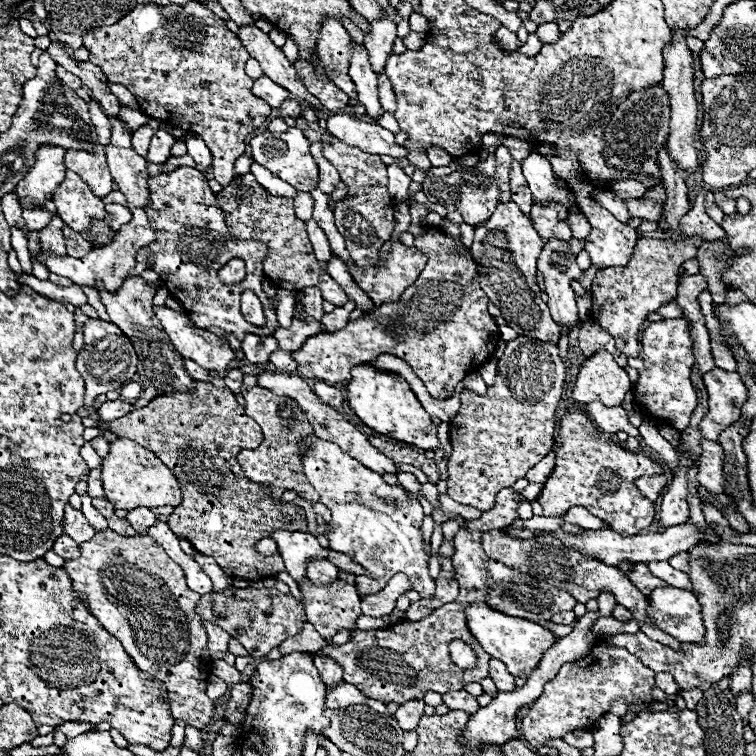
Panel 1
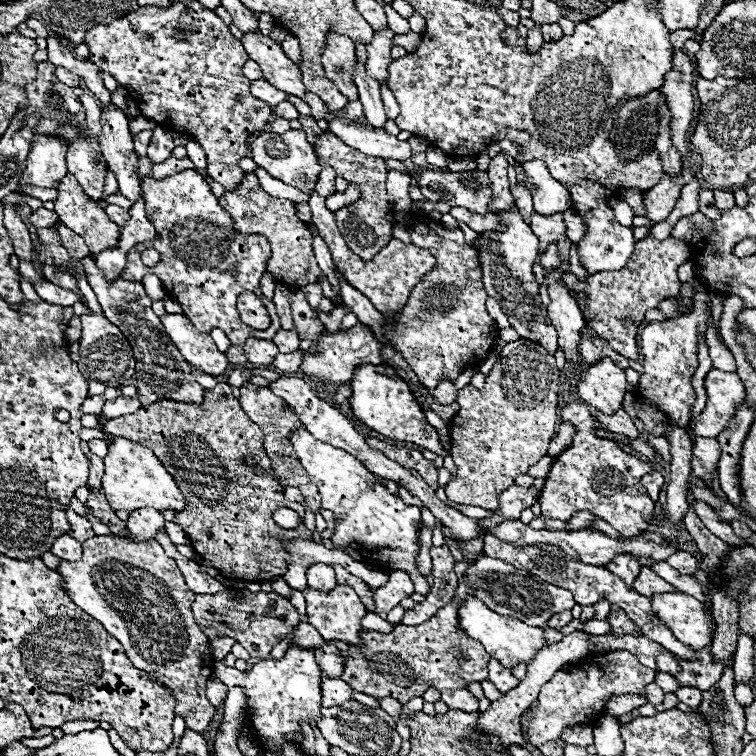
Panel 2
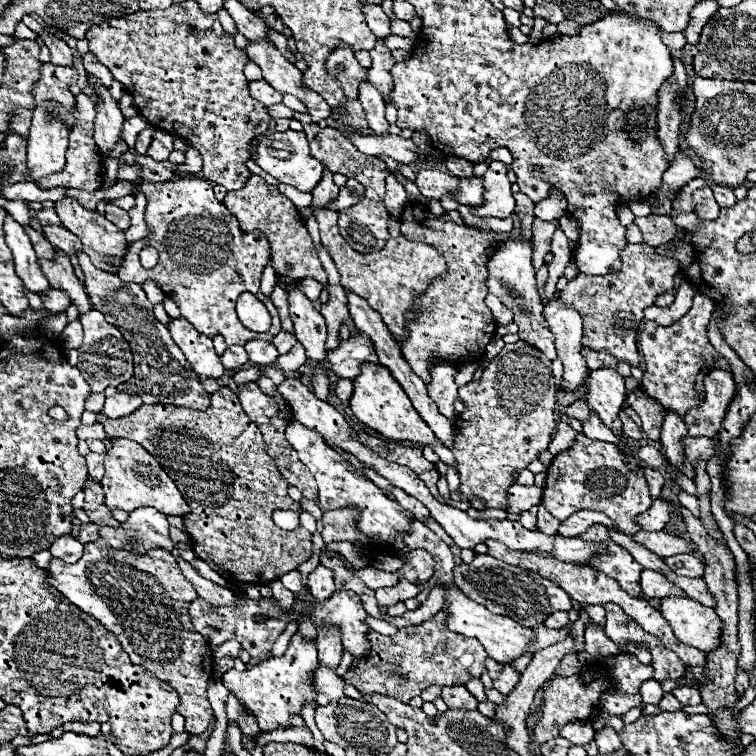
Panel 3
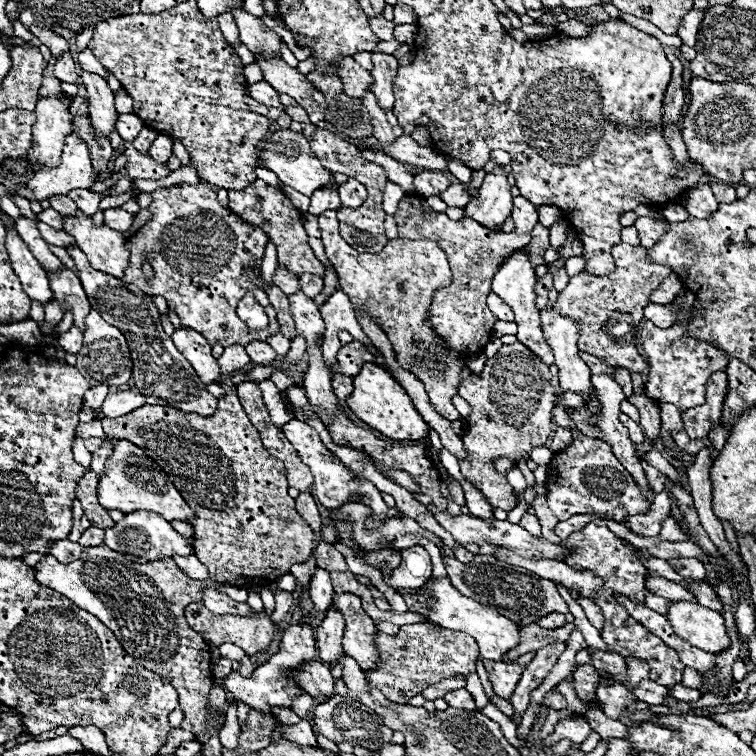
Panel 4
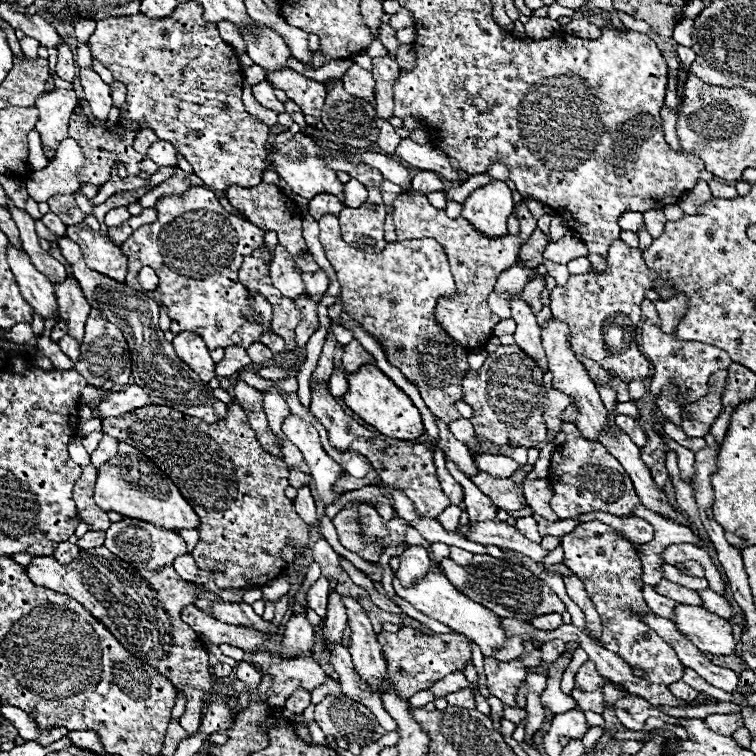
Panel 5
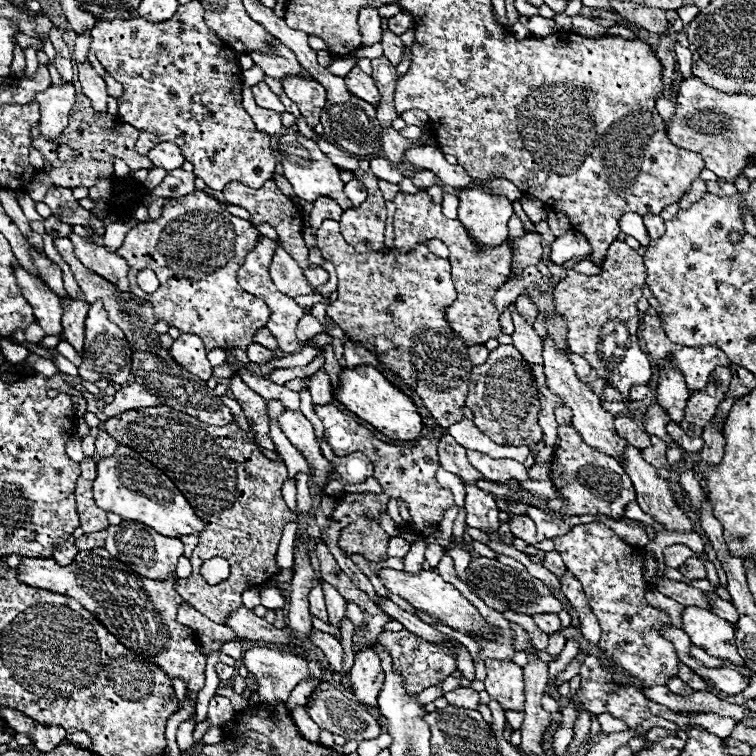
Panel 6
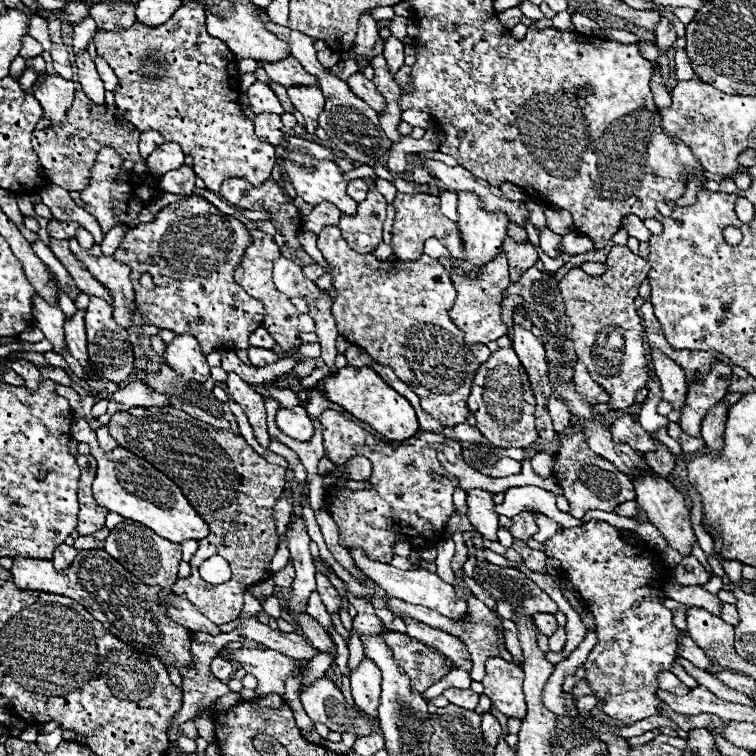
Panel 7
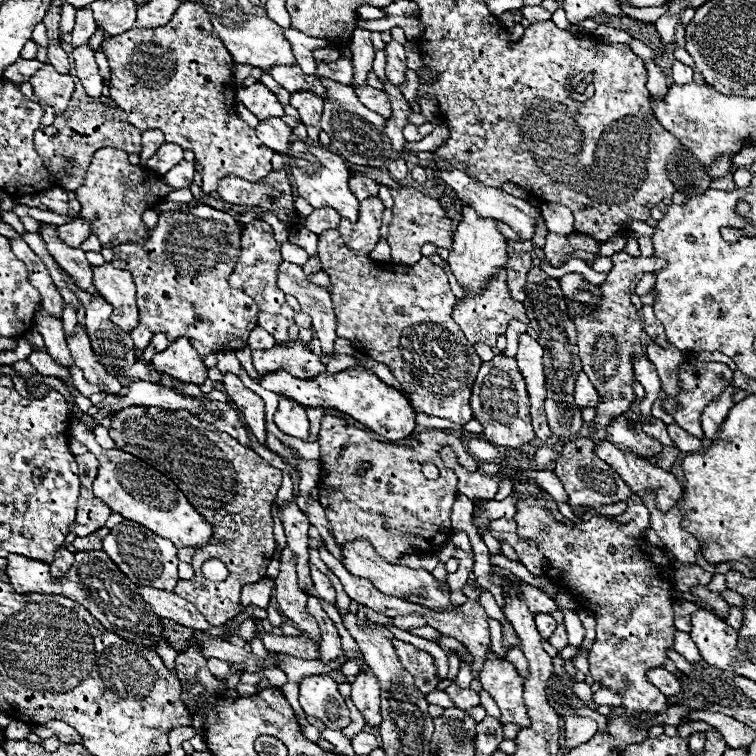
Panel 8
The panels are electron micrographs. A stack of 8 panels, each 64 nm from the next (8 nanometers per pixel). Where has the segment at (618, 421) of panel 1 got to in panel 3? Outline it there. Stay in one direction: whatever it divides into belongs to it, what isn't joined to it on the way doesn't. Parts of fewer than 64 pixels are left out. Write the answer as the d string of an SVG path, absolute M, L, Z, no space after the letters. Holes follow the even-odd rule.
M620 412L618 414L618 418L622 420L622 432L628 436L628 438L634 438L634 440L640 440L642 438L642 432L640 432L640 428L628 418L628 414L626 412Z

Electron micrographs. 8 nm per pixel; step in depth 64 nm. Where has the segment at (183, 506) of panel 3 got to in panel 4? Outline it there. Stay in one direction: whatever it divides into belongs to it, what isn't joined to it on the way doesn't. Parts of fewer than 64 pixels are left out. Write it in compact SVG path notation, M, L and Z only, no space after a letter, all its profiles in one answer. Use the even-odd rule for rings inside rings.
M120 440L114 446L112 458L106 460L104 476L98 482L98 500L106 510L120 510L124 514L130 514L136 510L152 510L162 514L168 522L172 520L190 522L194 518L194 510L180 496L180 492L176 490L168 474L164 474L162 468L144 454L142 448L138 448L136 444L130 444L128 440Z

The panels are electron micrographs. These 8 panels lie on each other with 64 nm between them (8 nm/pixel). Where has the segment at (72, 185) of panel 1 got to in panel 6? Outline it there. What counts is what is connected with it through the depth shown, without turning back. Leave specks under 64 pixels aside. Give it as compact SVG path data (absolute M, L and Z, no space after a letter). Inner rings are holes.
M72 234L68 236L74 244L74 250L76 250L76 256L82 260L82 264L104 276L108 282L112 282L120 292L128 292L128 264L124 258L116 256L116 252L110 252L106 250L106 246L102 244L96 244L96 242L88 242L86 238L78 236L78 234Z

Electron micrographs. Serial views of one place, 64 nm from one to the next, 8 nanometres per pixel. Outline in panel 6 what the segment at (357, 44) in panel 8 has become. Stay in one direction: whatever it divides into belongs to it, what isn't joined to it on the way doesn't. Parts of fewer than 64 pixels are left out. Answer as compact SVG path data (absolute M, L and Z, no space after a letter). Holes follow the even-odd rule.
M366 6L360 10L360 32L362 32L362 46L372 46L380 42L382 28L380 28L380 16L378 8Z

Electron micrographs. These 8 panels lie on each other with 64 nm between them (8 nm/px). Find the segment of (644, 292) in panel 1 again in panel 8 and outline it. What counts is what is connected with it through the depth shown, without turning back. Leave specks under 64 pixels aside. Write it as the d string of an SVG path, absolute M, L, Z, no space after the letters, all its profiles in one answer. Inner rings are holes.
M624 250L614 252L612 256L612 270L608 272L606 280L602 284L598 284L600 288L600 296L596 296L600 302L596 306L582 306L578 310L578 314L572 318L576 330L578 330L578 348L580 348L580 360L582 360L582 368L588 374L588 378L592 380L592 384L596 384L596 390L602 398L602 402L598 404L596 410L596 432L590 434L590 438L594 442L606 438L606 426L610 424L610 420L614 416L618 416L620 412L626 412L630 408L630 404L636 400L632 384L636 382L634 378L634 360L638 354L644 352L642 346L642 320L638 316L638 310L634 308L634 304L630 302L632 292L636 290L636 284L642 280L644 274L654 272L664 268L664 260L660 258L644 258L644 256L630 256ZM572 272L572 274L566 274L566 276L562 276L560 278L560 288L562 288L562 292L564 292L564 296L568 298L572 298L578 290L582 290L584 286L588 284L588 280L582 276L582 274L578 274L578 272Z

